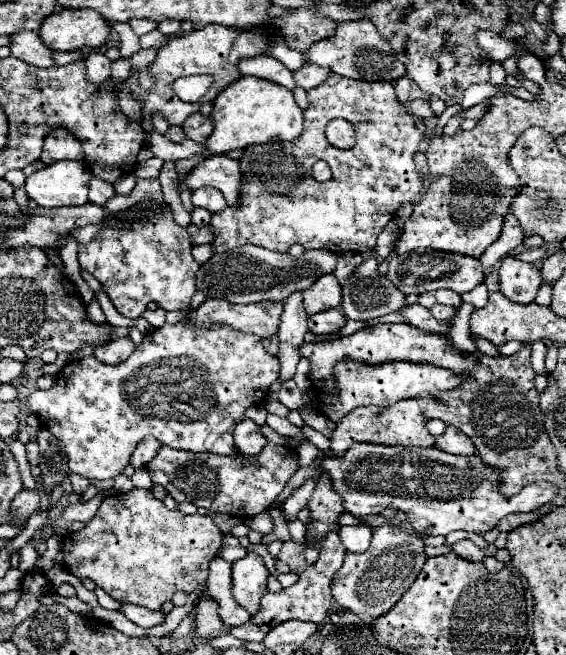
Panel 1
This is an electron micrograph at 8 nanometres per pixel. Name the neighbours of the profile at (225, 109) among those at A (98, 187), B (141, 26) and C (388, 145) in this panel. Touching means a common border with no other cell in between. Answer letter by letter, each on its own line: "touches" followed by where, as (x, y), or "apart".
A: apart
B: apart
C: touches (281, 140)

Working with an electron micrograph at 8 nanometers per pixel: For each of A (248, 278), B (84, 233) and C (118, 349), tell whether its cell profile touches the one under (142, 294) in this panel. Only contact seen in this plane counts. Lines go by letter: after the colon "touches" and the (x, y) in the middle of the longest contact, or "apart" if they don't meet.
A: touches (195, 277)
B: touches (91, 238)
C: apart

